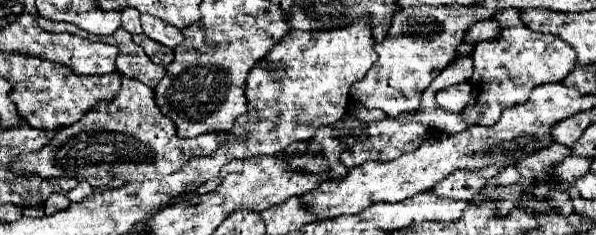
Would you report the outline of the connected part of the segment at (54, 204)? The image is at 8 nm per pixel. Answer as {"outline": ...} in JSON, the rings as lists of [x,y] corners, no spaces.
{"outline":[[[54,193],[54,195],[50,195],[48,201],[44,203],[44,209],[46,209],[46,215],[52,215],[52,213],[56,213],[56,211],[66,209],[68,205],[70,205],[70,201],[68,201],[66,195],[62,195],[62,193]]]}

